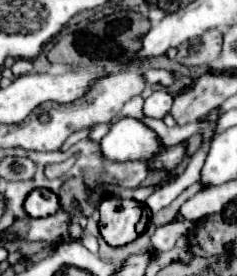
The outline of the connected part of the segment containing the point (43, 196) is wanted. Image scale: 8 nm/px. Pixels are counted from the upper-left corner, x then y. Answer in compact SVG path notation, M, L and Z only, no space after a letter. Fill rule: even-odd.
M35 189L29 193L27 201L25 201L25 211L31 217L47 217L47 215L55 215L61 209L59 197L49 191L49 189Z

